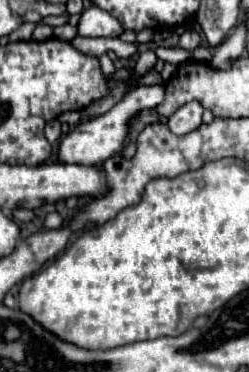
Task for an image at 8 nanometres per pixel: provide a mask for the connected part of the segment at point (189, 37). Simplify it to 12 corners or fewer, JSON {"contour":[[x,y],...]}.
{"contour":[[187,30],[179,38],[179,48],[193,50],[201,44],[197,30]]}

